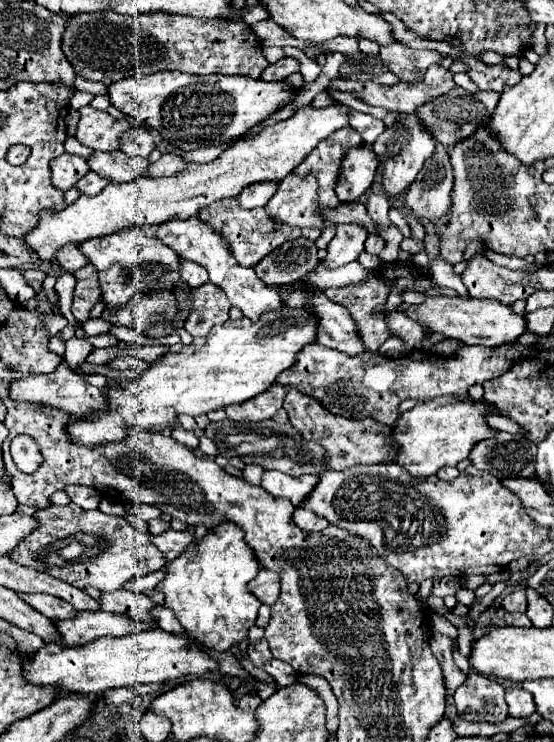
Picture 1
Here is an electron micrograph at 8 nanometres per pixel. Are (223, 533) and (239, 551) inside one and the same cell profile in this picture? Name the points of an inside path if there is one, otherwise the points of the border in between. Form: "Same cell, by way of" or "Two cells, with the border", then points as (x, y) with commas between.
Same cell, by way of (235, 541)

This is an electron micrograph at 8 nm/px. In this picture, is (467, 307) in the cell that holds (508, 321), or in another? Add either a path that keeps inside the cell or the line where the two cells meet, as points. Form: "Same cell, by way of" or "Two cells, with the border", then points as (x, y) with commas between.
Same cell, by way of (487, 309)

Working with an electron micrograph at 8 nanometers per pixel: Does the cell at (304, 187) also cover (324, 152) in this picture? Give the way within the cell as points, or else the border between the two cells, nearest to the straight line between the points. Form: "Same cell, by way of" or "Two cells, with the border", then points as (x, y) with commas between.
Two cells, with the border (293, 173), (301, 177), (307, 176), (308, 174), (313, 174), (318, 179), (319, 207), (321, 207), (321, 209)

